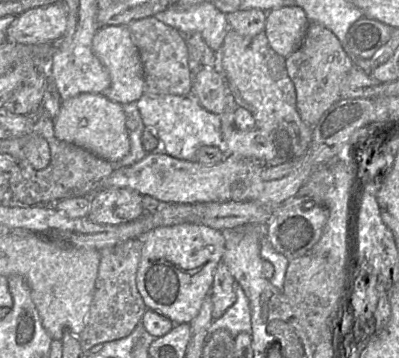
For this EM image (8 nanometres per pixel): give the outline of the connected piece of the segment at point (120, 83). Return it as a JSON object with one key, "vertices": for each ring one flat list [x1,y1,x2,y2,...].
{"vertices":[[128,26,99,28,92,38,92,50,110,74,111,84,103,93,110,101,122,107,137,102,144,94,143,66]]}

